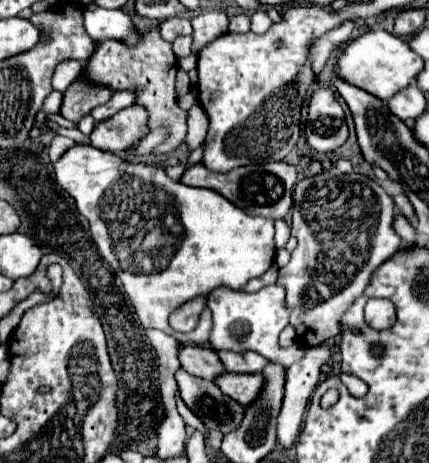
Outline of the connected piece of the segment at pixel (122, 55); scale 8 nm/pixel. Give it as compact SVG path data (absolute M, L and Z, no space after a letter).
M152 28L148 34L144 34L142 46L138 46L138 50L126 50L122 42L102 42L98 50L94 50L94 54L86 60L80 76L84 82L92 86L104 86L104 88L110 88L112 92L118 92L118 90L136 92L134 104L142 106L148 112L150 132L160 126L168 128L168 138L152 150L152 156L158 156L158 154L174 152L180 144L184 144L184 138L186 138L188 112L182 110L176 102L176 88L174 88L176 70L178 68L176 68L172 46L158 38L158 28Z

